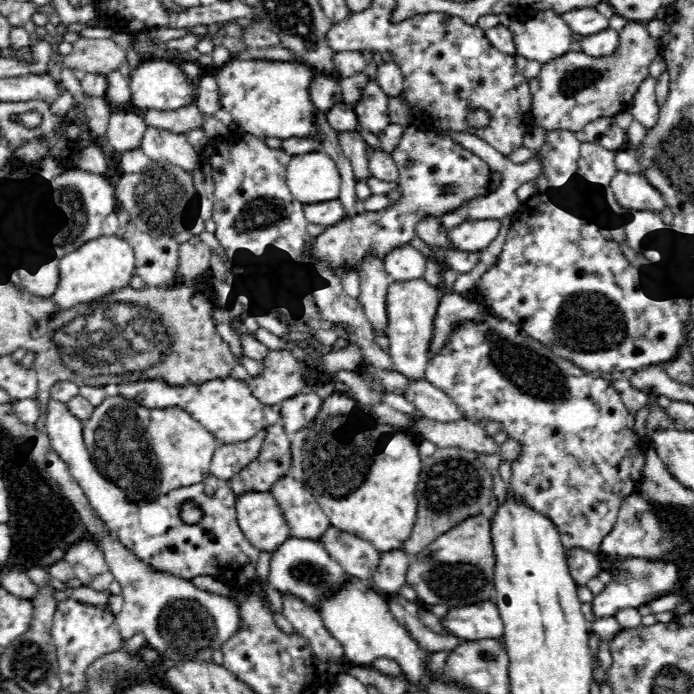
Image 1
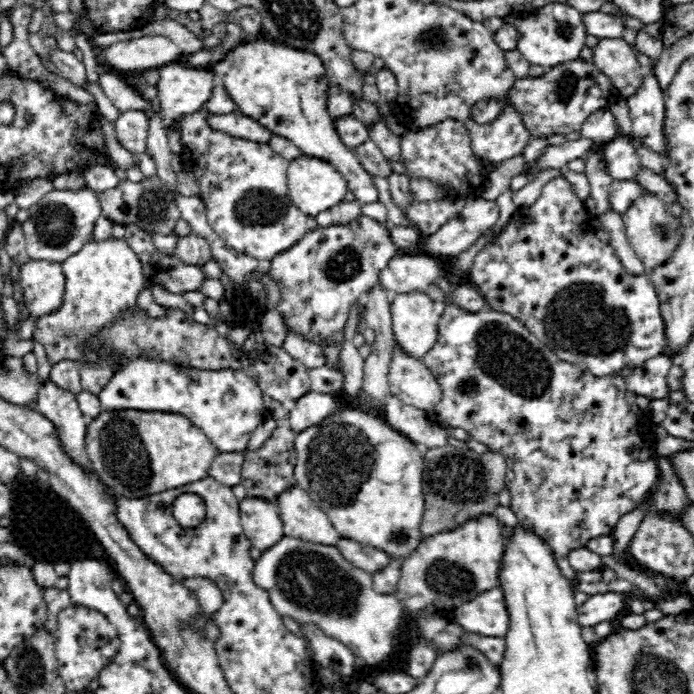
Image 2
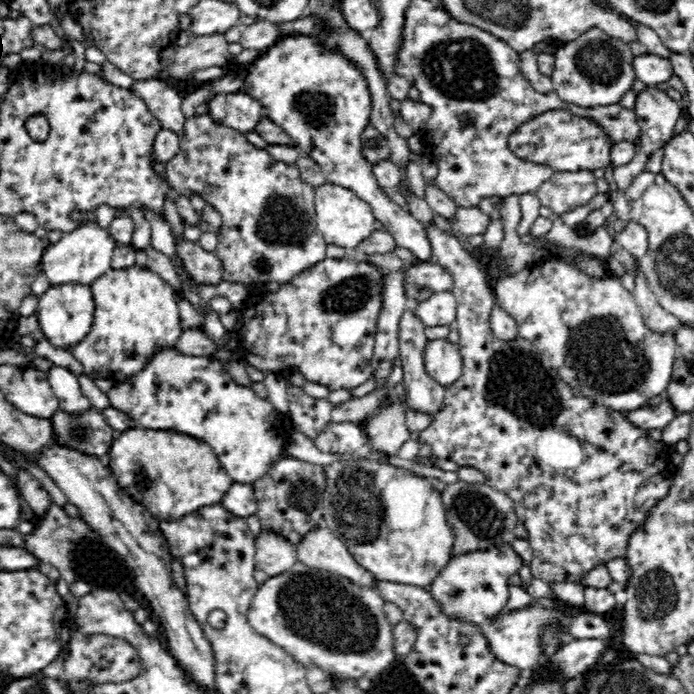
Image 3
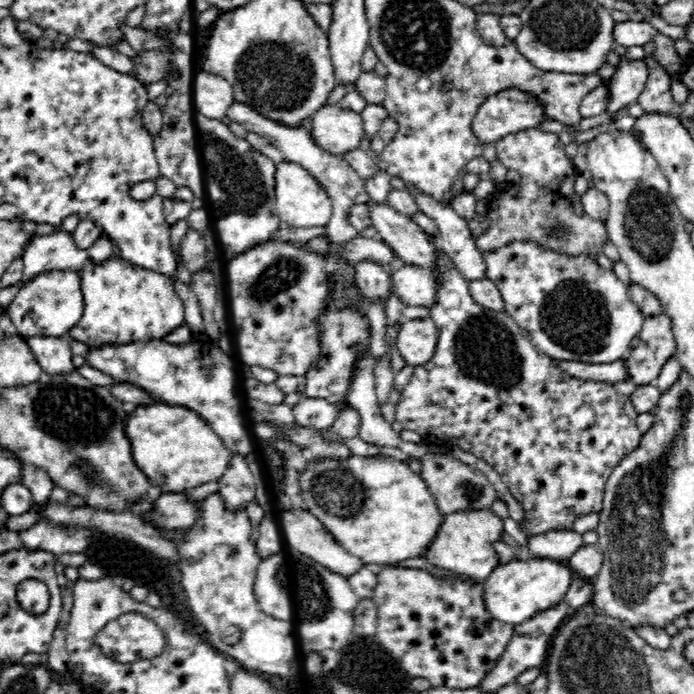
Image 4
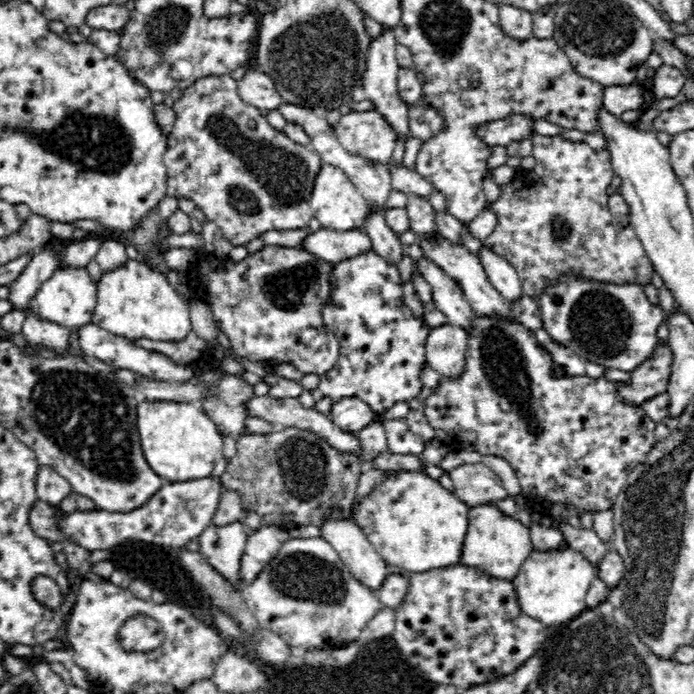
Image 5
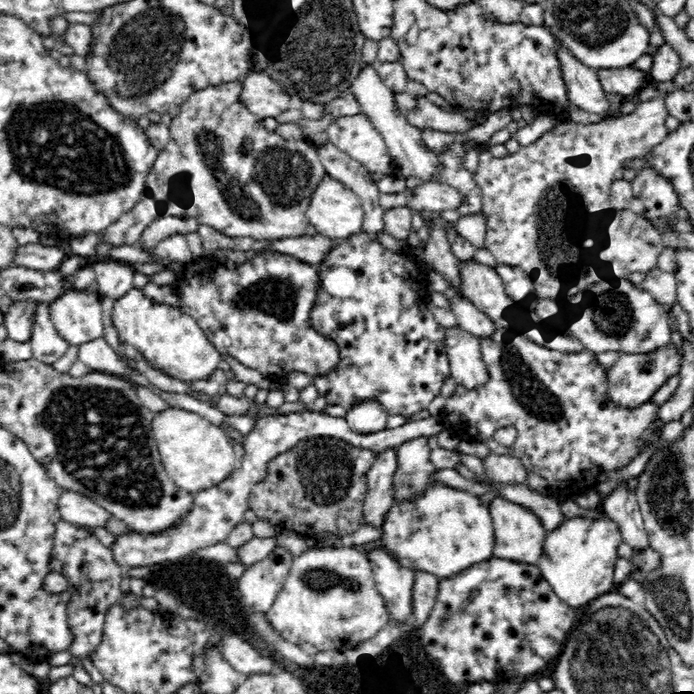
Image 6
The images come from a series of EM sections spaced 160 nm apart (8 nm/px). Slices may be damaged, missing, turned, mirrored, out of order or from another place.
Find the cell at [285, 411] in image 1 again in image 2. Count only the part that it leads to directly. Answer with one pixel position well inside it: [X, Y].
[314, 408]

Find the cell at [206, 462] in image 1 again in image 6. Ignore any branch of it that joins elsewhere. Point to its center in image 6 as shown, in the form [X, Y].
[198, 455]

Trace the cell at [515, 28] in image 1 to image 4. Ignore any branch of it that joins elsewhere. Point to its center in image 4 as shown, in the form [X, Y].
[563, 31]

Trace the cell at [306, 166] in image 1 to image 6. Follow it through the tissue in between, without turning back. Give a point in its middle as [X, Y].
[335, 210]

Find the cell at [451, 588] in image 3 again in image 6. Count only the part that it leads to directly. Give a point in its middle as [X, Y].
[519, 535]

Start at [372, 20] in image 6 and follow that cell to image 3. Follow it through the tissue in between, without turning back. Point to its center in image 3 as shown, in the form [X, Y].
[359, 11]

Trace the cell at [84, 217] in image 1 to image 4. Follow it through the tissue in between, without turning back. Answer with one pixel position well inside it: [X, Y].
[57, 251]

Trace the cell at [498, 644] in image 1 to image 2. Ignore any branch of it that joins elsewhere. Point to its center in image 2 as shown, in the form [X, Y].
[462, 676]

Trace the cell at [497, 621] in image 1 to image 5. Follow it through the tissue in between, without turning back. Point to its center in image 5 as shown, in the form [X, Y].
[551, 587]

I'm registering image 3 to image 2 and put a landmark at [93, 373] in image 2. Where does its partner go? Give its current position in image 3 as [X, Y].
[114, 392]

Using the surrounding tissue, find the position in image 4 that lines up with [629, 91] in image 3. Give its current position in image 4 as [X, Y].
[594, 54]

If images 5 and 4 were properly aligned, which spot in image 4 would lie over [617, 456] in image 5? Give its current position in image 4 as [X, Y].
[597, 451]

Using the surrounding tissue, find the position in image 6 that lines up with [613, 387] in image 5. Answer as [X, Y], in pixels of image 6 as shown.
[624, 372]

